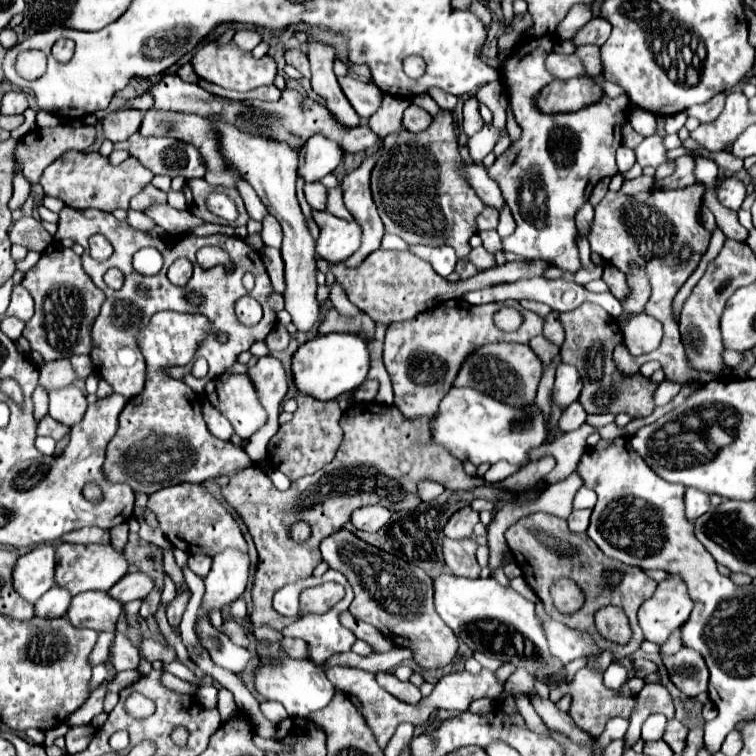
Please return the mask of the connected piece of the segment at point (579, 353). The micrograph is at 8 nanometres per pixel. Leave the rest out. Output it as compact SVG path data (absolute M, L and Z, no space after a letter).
M584 303L576 307L574 311L560 313L562 327L566 331L566 341L562 345L562 361L568 365L574 365L582 377L582 393L578 397L580 405L586 413L628 413L632 419L646 417L654 411L654 391L656 383L652 383L648 377L632 375L632 377L620 377L616 373L616 367L612 363L612 349L622 341L622 333L616 325L616 319L608 315L600 305Z

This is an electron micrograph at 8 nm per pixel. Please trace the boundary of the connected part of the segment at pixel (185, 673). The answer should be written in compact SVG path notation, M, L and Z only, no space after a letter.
M173 661L171 663L164 663L163 669L179 677L182 680L194 684L197 688L199 688L201 685L201 682L197 678L197 676L189 668L187 668L185 665L181 664L178 661Z

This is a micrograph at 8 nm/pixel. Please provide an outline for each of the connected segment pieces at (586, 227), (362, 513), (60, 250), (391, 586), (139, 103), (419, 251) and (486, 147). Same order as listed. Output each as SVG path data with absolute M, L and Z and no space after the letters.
M588 203L588 205L584 205L584 207L576 213L576 229L578 229L578 237L576 237L576 239L580 239L582 235L588 235L588 233L590 233L592 219L594 219L594 207Z
M372 505L372 507L360 507L356 509L356 513L350 515L350 523L356 527L356 529L362 529L362 531L378 531L382 529L388 519L390 519L390 511L386 507L380 507L380 505Z
M54 241L42 251L40 261L24 275L22 285L30 291L36 303L36 313L22 333L30 341L32 351L38 351L44 361L90 355L92 325L100 313L100 305L104 303L104 293L84 273L80 257L72 249Z
M346 529L326 537L320 551L328 567L340 571L350 581L356 595L350 613L356 619L374 625L396 647L410 649L412 661L424 669L440 669L452 663L458 651L458 639L436 613L432 579L420 567L408 565L398 557L364 543Z
M144 93L142 97L136 97L136 99L130 99L128 101L128 107L132 107L132 109L140 109L140 111L144 111L144 109L150 109L154 105L154 97L152 97L152 93Z
M410 245L408 251L412 251L414 255L426 259L432 263L432 267L436 269L438 275L448 277L454 271L454 265L458 261L456 253L452 247L442 245L442 247L426 247L426 245Z
M484 125L482 131L478 131L474 137L468 139L468 153L472 163L482 165L482 159L492 151L494 143L498 141L498 131L492 125Z

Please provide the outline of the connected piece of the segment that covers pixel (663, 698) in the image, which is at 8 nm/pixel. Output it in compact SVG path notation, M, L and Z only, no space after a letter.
M646 683L640 693L634 695L634 713L630 715L630 729L626 733L626 741L640 739L640 727L652 713L662 713L668 719L674 717L674 705L672 697L665 687L658 683Z

